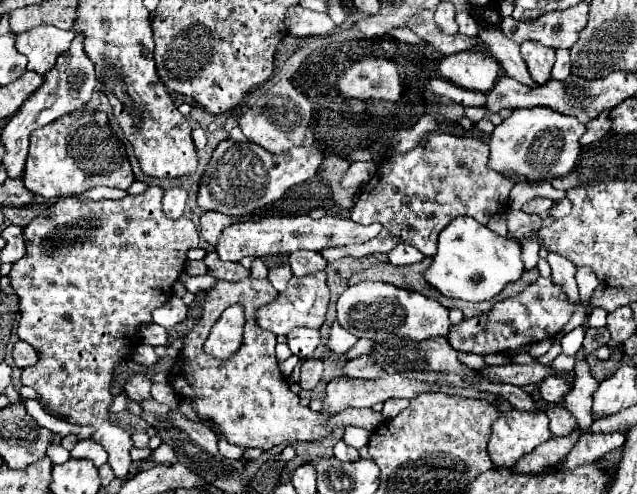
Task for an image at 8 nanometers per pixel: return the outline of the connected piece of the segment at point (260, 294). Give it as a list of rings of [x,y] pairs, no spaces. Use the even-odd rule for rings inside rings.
[[[246,277],[242,281],[216,281],[208,291],[202,305],[202,317],[194,325],[194,329],[184,337],[184,347],[180,357],[176,359],[174,367],[168,373],[168,383],[174,389],[174,393],[190,401],[192,409],[198,417],[204,421],[210,421],[214,425],[216,433],[222,433],[228,443],[238,447],[260,447],[260,449],[272,449],[280,443],[292,443],[292,441],[312,441],[312,439],[324,439],[330,435],[330,431],[336,425],[356,425],[364,427],[368,431],[374,431],[376,425],[384,423],[382,413],[374,409],[346,409],[334,417],[326,417],[322,413],[310,411],[308,407],[302,407],[298,403],[298,395],[294,395],[288,387],[286,377],[278,369],[276,361],[276,335],[270,331],[264,331],[256,325],[256,311],[258,307],[272,303],[276,299],[278,291],[270,285],[268,279],[252,279]],[[230,305],[242,305],[244,309],[244,339],[240,349],[230,357],[228,361],[214,359],[202,351],[204,341],[210,333],[210,327],[218,321],[222,311]]]

